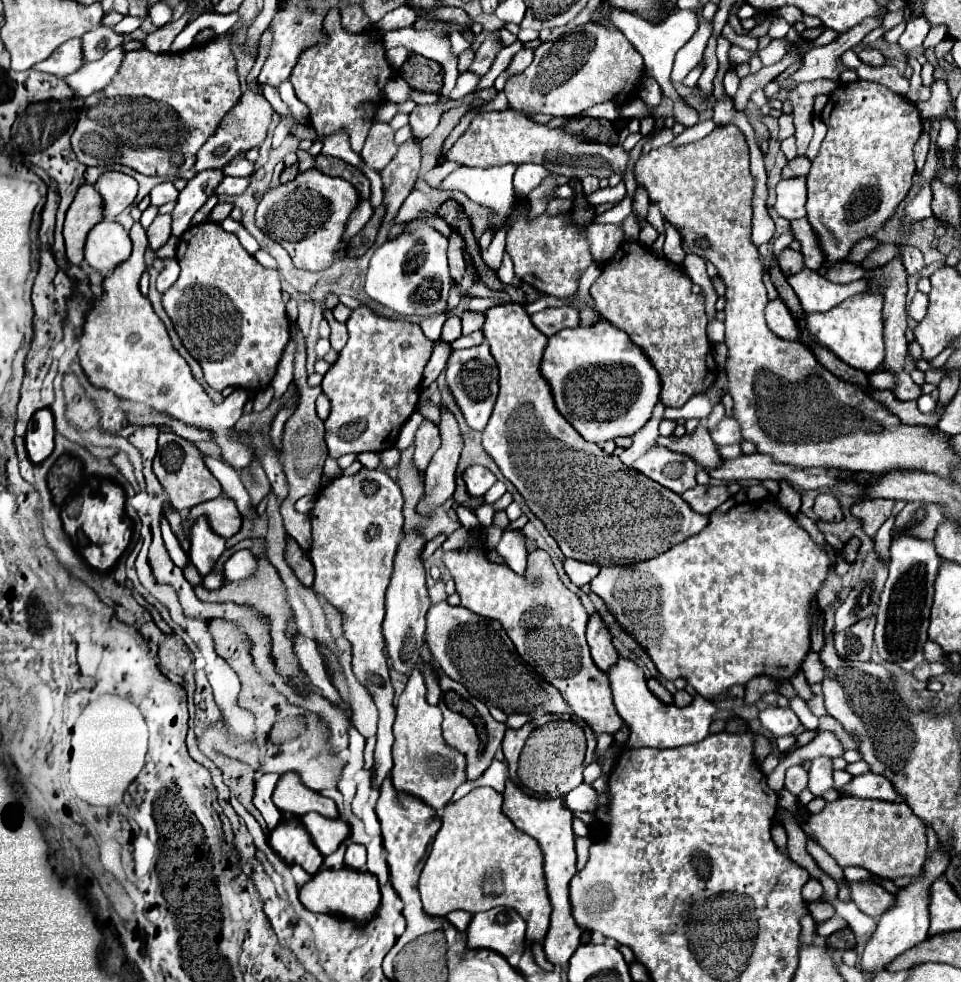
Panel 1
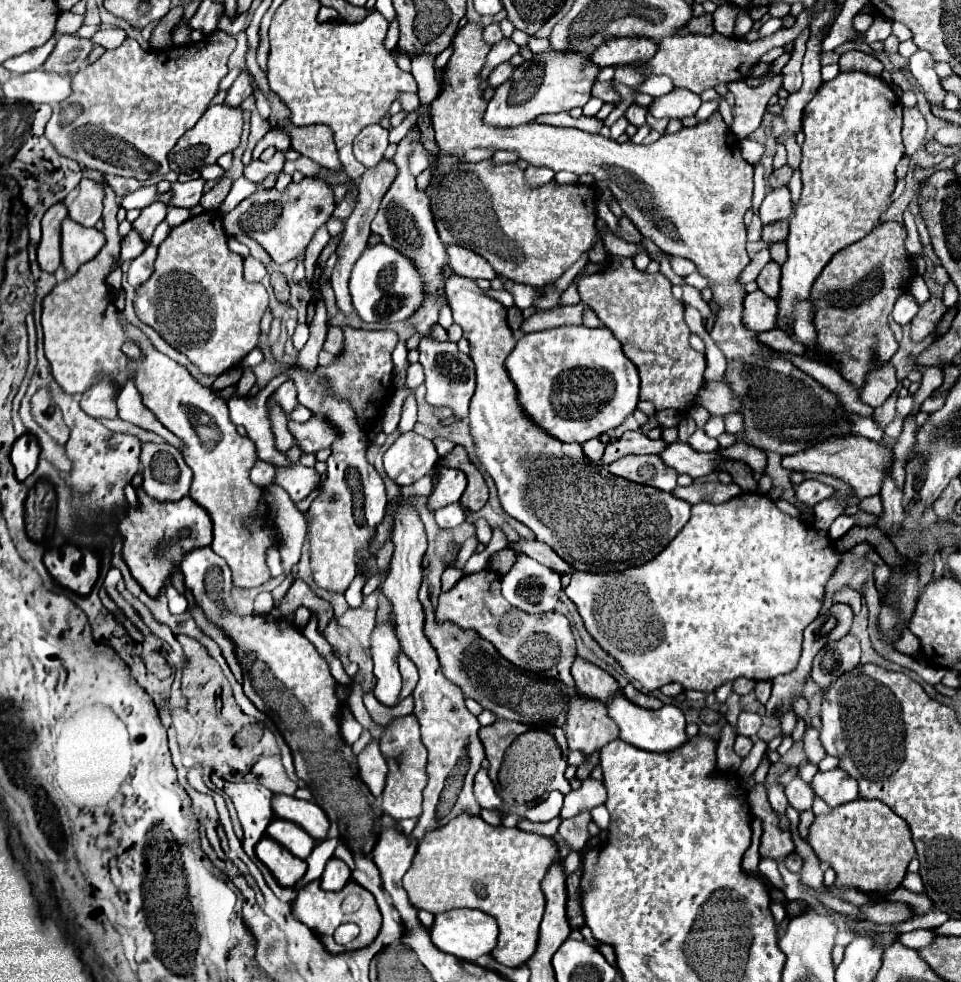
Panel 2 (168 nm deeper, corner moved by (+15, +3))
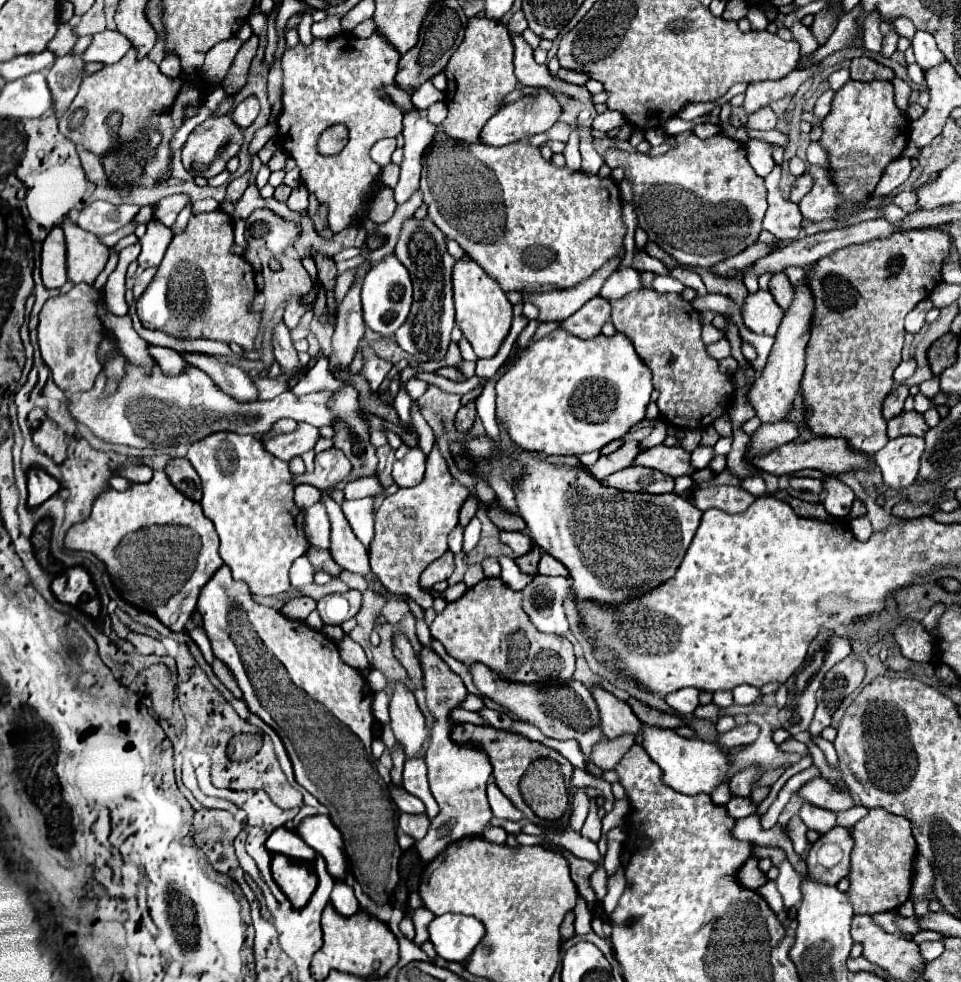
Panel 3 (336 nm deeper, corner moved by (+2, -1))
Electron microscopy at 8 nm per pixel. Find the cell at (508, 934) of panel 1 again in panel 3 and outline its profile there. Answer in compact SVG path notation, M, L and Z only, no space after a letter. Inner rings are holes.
M442 914L428 924L428 934L440 958L448 962L464 962L470 956L470 950L482 940L484 928L474 916Z

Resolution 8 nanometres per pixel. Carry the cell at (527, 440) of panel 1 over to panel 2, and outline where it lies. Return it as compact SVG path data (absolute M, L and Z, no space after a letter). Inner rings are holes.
M451 274L451 278L445 282L445 290L453 318L463 328L463 336L469 340L471 358L477 368L477 390L471 398L467 418L471 436L475 440L475 454L487 474L495 480L503 510L529 526L539 542L549 544L575 570L597 572L597 566L603 566L603 570L621 570L625 566L643 564L659 554L689 522L691 506L653 486L633 484L623 478L615 478L619 482L615 484L613 474L609 474L603 464L591 462L583 454L581 444L559 442L543 428L539 428L521 408L517 400L517 388L505 370L505 360L517 344L515 332L507 324L507 308L485 296L473 280L459 274Z

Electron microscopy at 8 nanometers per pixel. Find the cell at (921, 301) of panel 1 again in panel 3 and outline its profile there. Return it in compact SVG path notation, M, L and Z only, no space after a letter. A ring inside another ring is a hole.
M930 298L918 302L916 308L910 310L908 316L906 316L906 332L916 334L916 332L924 326L924 318L926 318L926 312L928 312L930 308L932 308L932 300L930 300Z

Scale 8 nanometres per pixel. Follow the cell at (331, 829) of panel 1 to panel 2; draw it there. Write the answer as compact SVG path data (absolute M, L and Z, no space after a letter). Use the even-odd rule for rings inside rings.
M283 818L271 820L271 824L267 826L267 836L275 838L279 844L283 844L287 850L303 860L313 852L317 844L317 840L311 838L301 826L293 826L293 822Z

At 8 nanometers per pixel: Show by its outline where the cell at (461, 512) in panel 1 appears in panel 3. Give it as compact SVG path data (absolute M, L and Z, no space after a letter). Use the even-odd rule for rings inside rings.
M500 558L498 562L500 562L500 566L502 566L500 578L502 578L512 590L522 590L522 588L526 588L526 586L530 584L530 580L534 580L532 574L524 574L524 572L516 566L514 558Z

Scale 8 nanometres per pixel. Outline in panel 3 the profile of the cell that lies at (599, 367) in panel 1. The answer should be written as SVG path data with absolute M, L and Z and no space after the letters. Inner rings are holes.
M558 328L524 348L512 368L496 382L496 418L510 440L526 452L574 456L602 450L608 442L624 438L634 424L644 420L650 394L652 374L624 334L614 334L612 338L600 334L592 340L582 340Z

